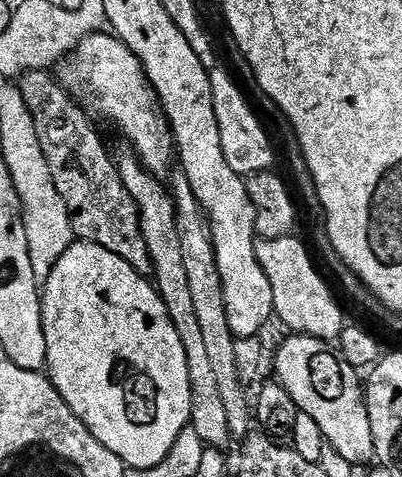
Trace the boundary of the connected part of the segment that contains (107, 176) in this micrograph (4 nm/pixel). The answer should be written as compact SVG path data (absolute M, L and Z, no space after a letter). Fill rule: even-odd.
M25 70L16 83L16 88L26 103L27 111L34 123L38 145L43 159L50 169L54 191L66 203L68 218L72 224L73 238L98 243L106 251L114 251L118 259L126 259L134 271L151 274L152 264L142 239L140 216L122 182L120 173L111 159L101 137L85 113L74 105L73 96L47 70Z

